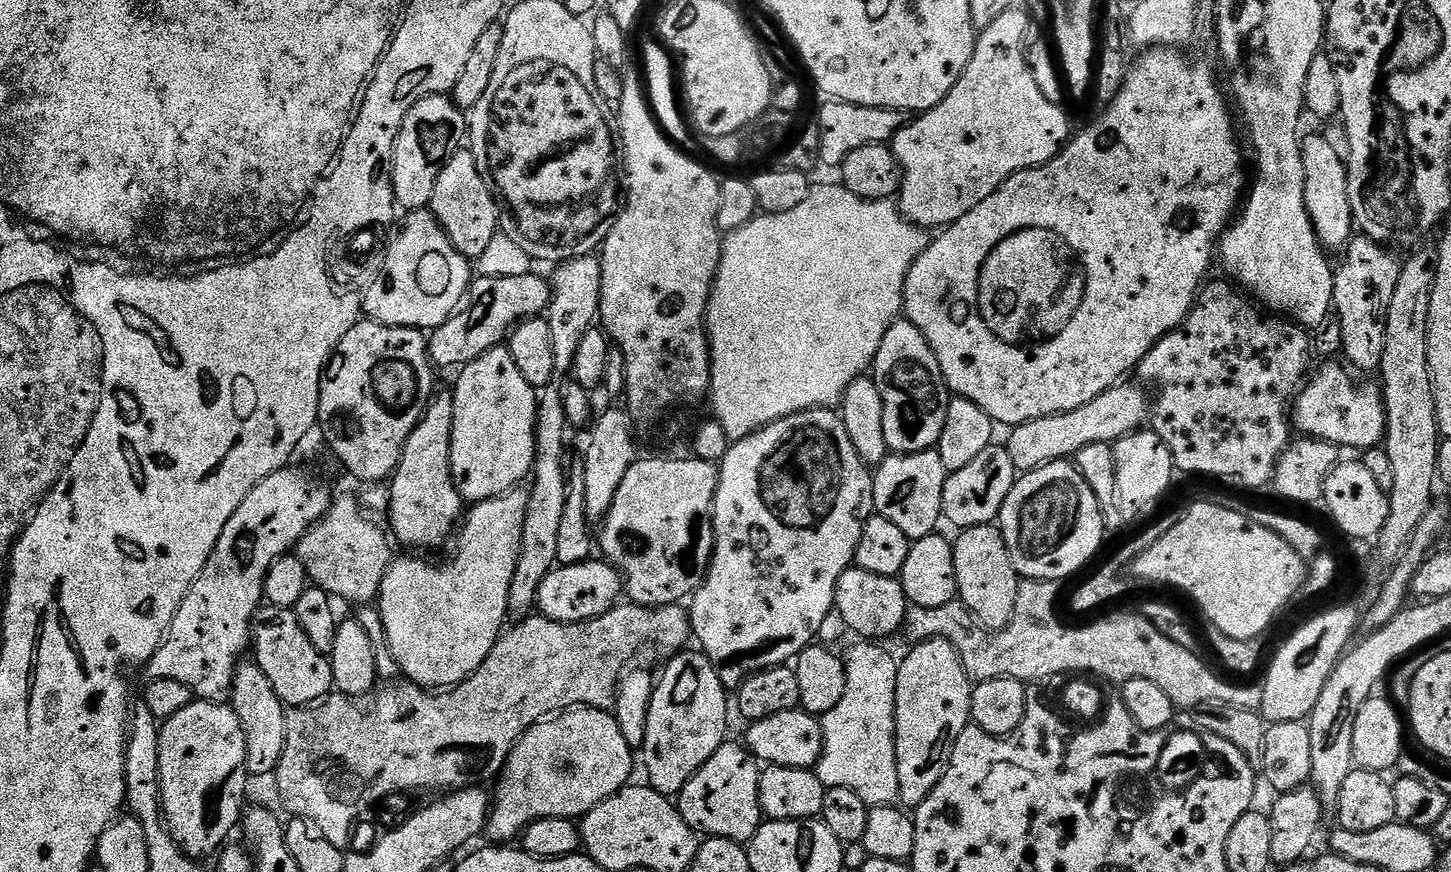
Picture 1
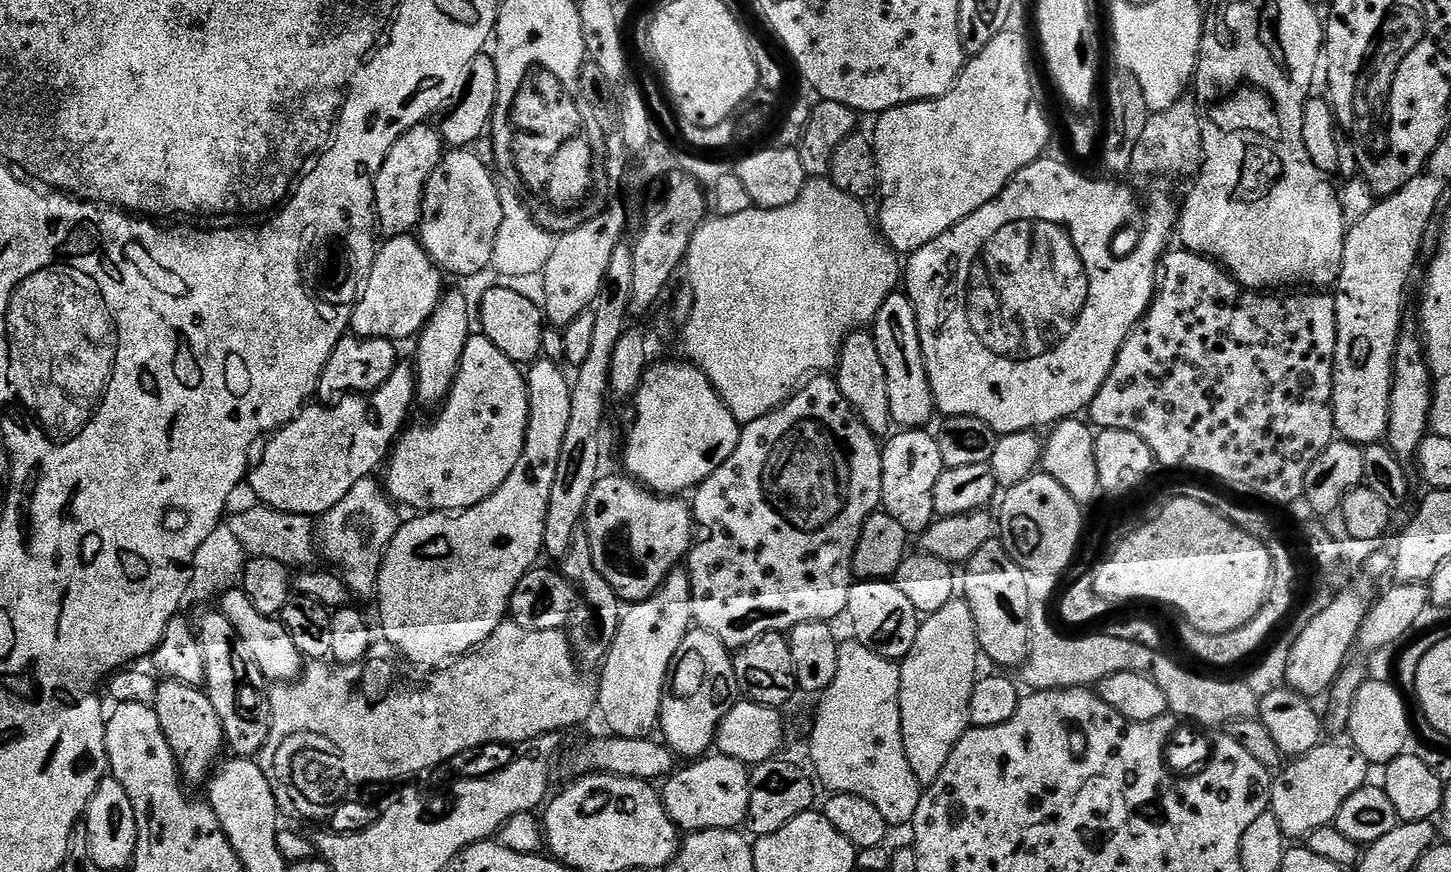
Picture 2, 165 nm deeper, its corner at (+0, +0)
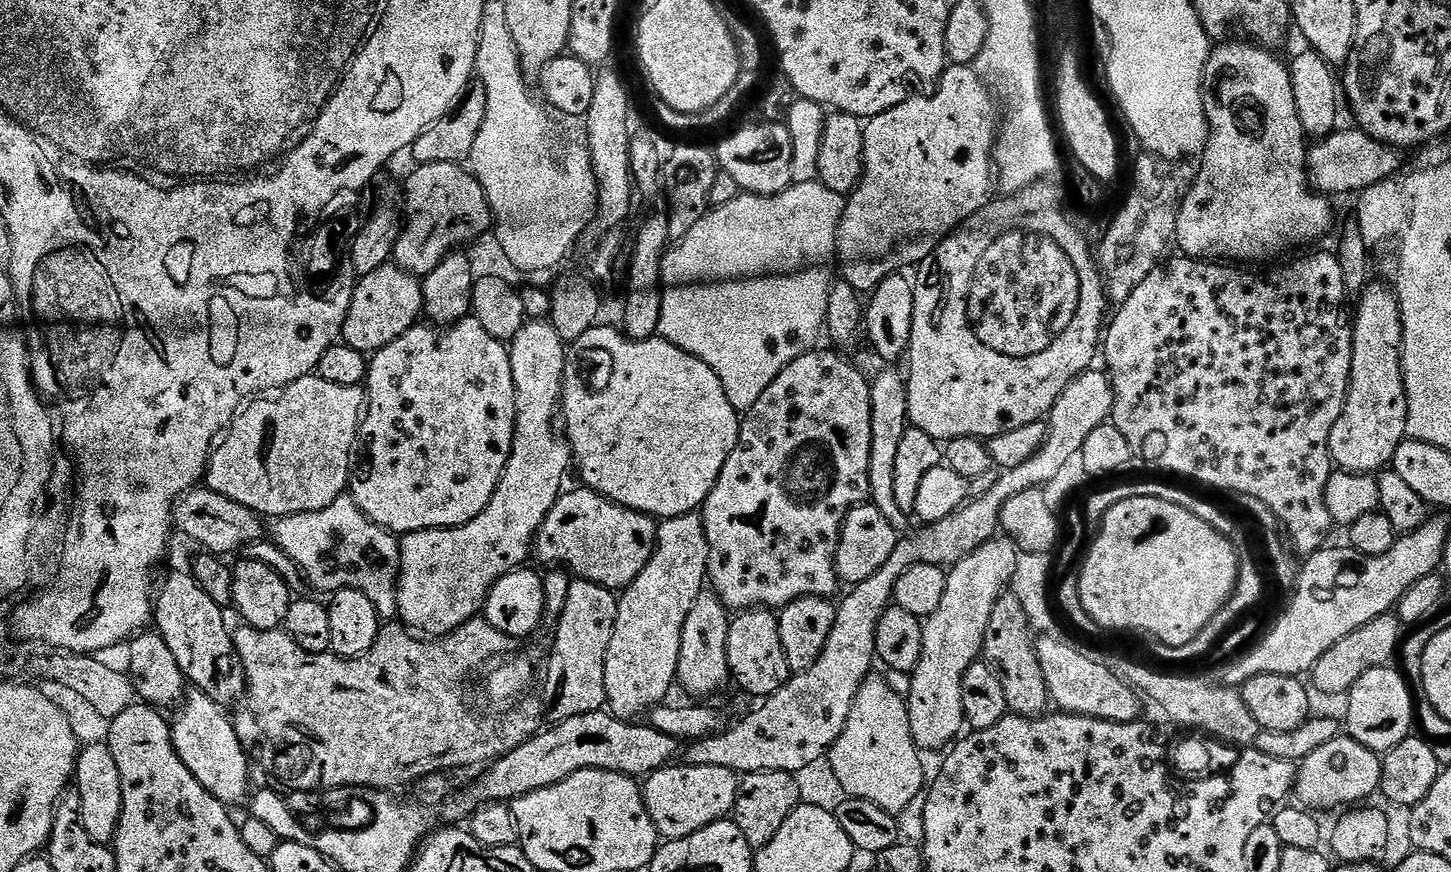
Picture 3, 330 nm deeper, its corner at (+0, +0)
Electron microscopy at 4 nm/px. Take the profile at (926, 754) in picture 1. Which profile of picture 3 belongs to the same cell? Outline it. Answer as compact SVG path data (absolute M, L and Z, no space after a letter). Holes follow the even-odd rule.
M993 538L982 546L978 546L978 550L974 550L974 554L951 565L946 582L946 594L942 594L942 602L938 605L938 610L934 610L934 614L930 614L923 621L922 654L920 661L916 663L916 667L910 673L912 685L909 686L908 692L906 691L906 699L912 737L917 748L925 753L936 752L939 748L944 747L947 749L965 731L962 678L966 674L966 670L970 670L970 666L981 659L986 630L990 626L990 614L994 610L998 598L1005 591L1006 582L1011 581L1012 576L1016 573L1017 559L1018 549L1014 541L1010 539Z

